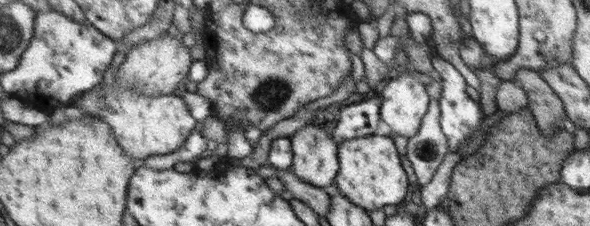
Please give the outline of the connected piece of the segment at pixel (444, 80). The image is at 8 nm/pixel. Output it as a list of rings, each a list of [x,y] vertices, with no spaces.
[[[433,55],[431,57],[431,65],[433,69],[438,72],[441,78],[441,87],[439,92],[439,127],[444,133],[444,136],[448,139],[449,142],[449,152],[454,153],[459,156],[459,160],[462,157],[459,154],[462,144],[468,136],[472,136],[474,132],[480,132],[478,127],[482,124],[483,111],[481,106],[478,105],[478,102],[472,101],[464,88],[466,88],[466,83],[464,78],[448,63],[448,61],[442,59],[439,56]]]

